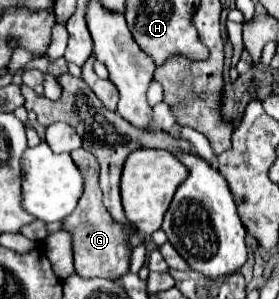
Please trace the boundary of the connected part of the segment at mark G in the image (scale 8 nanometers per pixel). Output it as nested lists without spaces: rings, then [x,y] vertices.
[[[82,147],[72,151],[70,155],[84,175],[84,195],[78,201],[76,213],[72,213],[72,217],[64,219],[64,229],[74,235],[74,267],[76,267],[76,273],[84,279],[90,279],[90,277],[116,279],[116,277],[128,273],[128,265],[130,265],[130,251],[128,251],[128,243],[124,241],[126,239],[124,229],[122,229],[122,225],[112,221],[110,213],[102,205],[102,191],[98,187],[100,165],[98,165],[96,157],[92,157],[92,153],[88,153]]]

